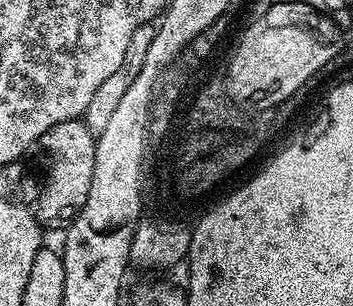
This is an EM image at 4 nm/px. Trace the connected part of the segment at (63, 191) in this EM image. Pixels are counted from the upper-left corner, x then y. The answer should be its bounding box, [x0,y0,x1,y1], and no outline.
[35,118,95,232]

